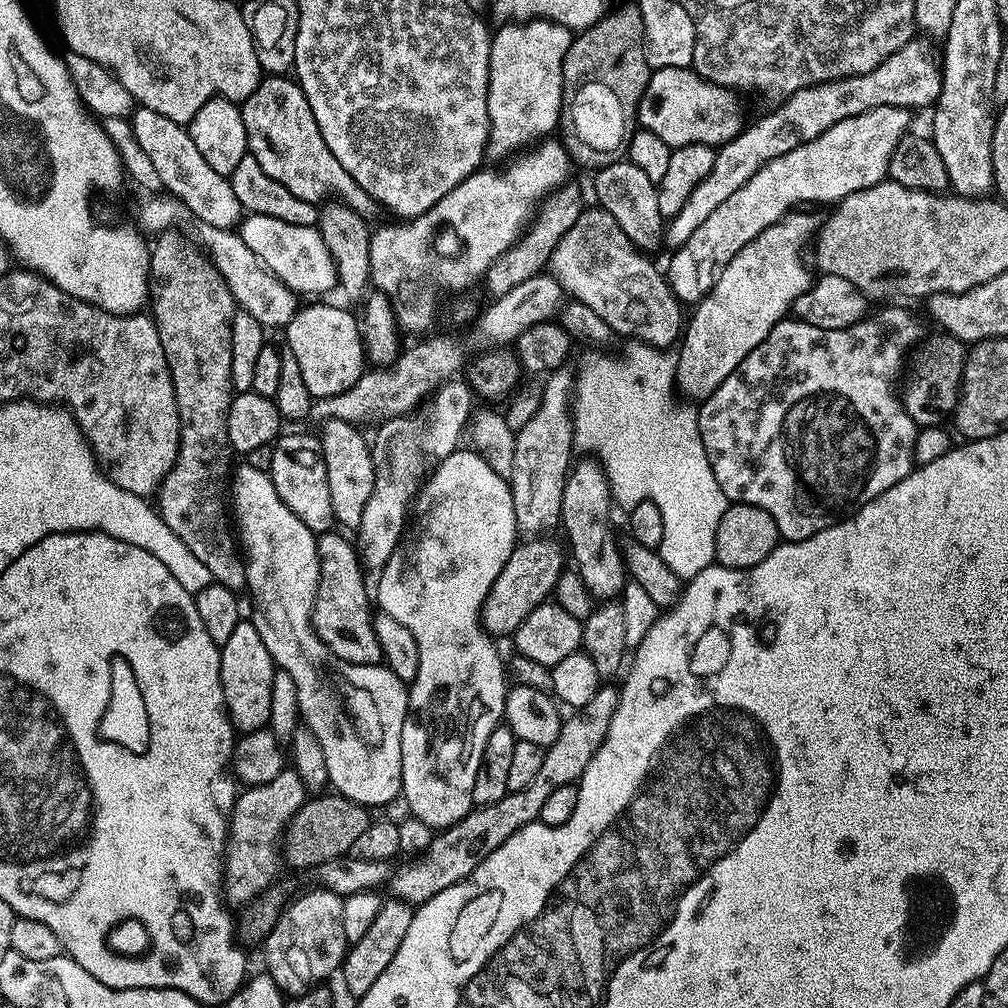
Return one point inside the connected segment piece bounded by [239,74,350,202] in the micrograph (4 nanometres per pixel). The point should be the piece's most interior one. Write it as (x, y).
(285, 139)

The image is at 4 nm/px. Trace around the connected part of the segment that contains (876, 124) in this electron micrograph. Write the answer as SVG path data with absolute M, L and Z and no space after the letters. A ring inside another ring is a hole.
M878 106L878 114L874 114L872 118L874 118L874 122L872 122L872 162L856 162L856 166L858 168L852 168L852 170L858 170L858 174L856 176L852 176L852 178L806 178L804 174L800 174L800 178L782 178L780 176L780 162L776 164L774 162L774 166L768 165L768 170L762 170L762 174L758 174L758 178L754 178L754 182L750 182L750 186L742 185L740 187L740 194L730 194L730 202L722 202L718 206L718 210L714 210L714 214L710 214L710 218L706 218L706 222L702 222L702 226L698 226L698 230L694 230L694 234L690 234L690 238L687 240L686 243L679 245L675 249L676 252L672 256L672 261L669 262L668 268L666 267L666 279L675 295L677 297L683 298L685 296L686 299L695 301L697 298L703 297L705 293L707 293L708 289L712 287L713 284L716 283L716 277L720 275L720 269L726 267L728 263L730 262L730 258L734 258L734 254L738 254L738 250L742 250L742 246L746 246L749 242L751 242L754 238L758 236L762 232L762 230L769 228L770 225L772 225L774 222L781 219L781 217L788 215L789 212L793 211L797 207L796 204L799 202L799 200L817 200L818 203L824 204L827 202L827 200L840 200L843 201L848 196L854 194L855 192L861 192L863 188L872 188L875 184L881 183L885 179L885 177L888 176L888 159L890 159L890 156L892 154L892 151L895 150L895 146L897 143L899 143L902 136L905 135L906 129L904 127L908 124L908 116L910 116L909 109L906 108L891 108L890 106ZM770 178L778 178L778 180L784 180L782 182L782 186L778 188L778 194L776 196L768 196L766 194L766 180L770 180Z

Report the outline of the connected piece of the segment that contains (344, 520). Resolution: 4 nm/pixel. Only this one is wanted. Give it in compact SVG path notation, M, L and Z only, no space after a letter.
M343 415L340 416L326 421L318 429L318 435L326 462L326 478L330 482L330 502L335 523L340 523L341 529L356 530L375 486L375 466L372 465L369 443L356 429L357 425Z

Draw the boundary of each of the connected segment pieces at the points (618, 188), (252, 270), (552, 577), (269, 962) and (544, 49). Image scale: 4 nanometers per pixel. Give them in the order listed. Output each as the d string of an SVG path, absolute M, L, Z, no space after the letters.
M627 158L615 164L603 165L597 172L600 172L596 176L599 205L614 214L614 220L618 226L622 226L626 238L630 238L637 249L648 254L658 251L660 243L663 245L666 240L666 218L658 204L657 181L646 178L643 170L638 170L638 166L634 166Z
M214 230L209 235L211 259L224 276L225 282L231 286L232 295L236 297L243 311L254 314L254 318L258 318L258 322L269 329L290 323L298 311L297 293L285 284L254 250L250 250L250 246L246 246L246 242L235 231Z
M546 541L520 542L513 548L502 574L498 574L480 607L480 623L488 636L511 637L525 618L551 597L548 595L555 590L564 568L564 556L558 545Z
M321 888L296 899L280 916L278 926L262 945L266 974L289 997L306 994L321 985L330 974L339 971L350 941L345 936L343 897Z
M539 18L523 26L504 26L499 31L491 37L486 125L486 145L496 160L527 144L535 145L557 131L563 105L563 59L574 39L573 29Z

